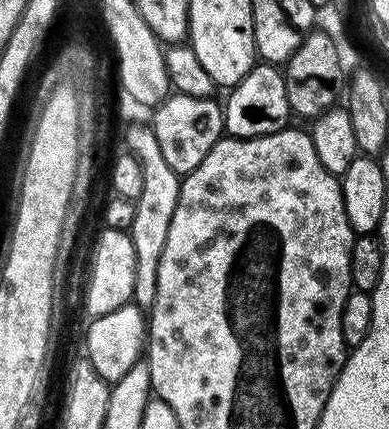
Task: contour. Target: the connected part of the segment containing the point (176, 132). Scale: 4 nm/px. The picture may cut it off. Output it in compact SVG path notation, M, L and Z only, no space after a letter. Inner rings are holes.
M170 94L168 99L157 104L152 112L151 126L155 133L155 141L159 141L167 165L175 169L179 176L190 175L199 165L203 165L203 157L211 153L211 149L223 137L225 130L225 113L220 102L210 97L189 97L187 95Z

